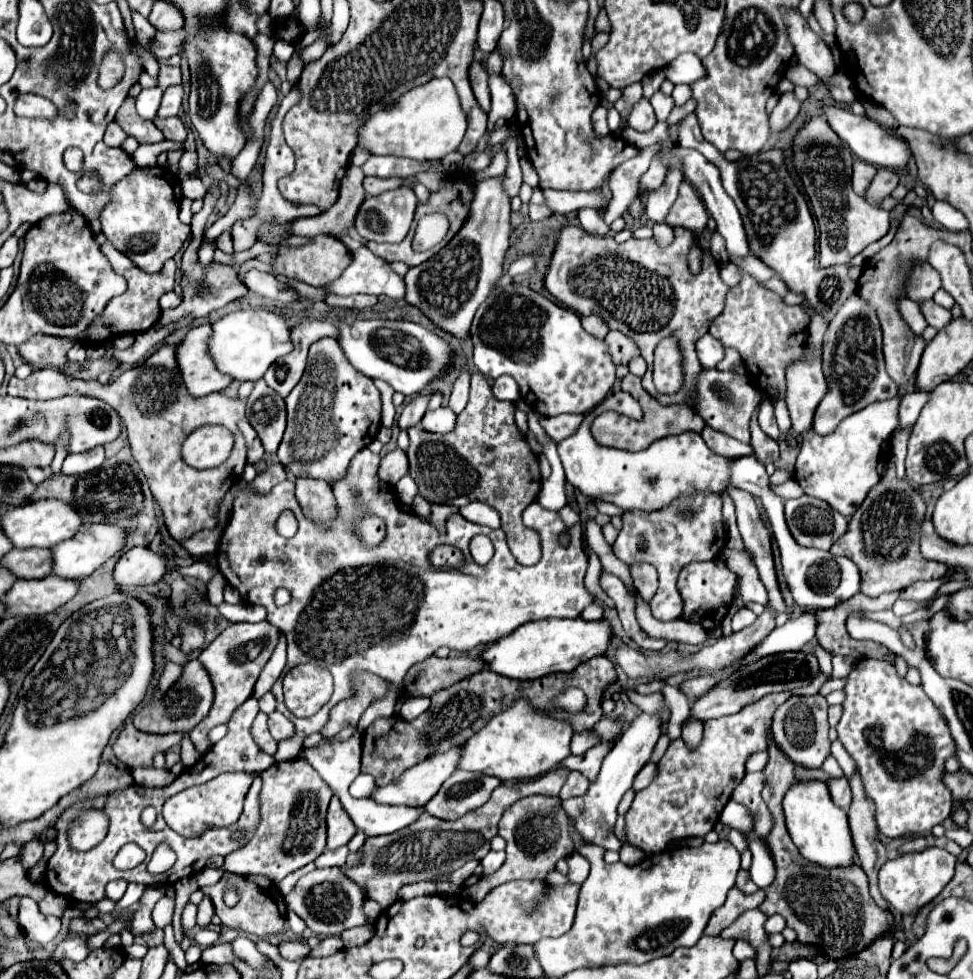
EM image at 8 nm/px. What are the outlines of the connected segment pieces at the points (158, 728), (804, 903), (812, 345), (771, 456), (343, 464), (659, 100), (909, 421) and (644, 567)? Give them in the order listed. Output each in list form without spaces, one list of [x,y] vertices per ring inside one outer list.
[[[191,659],[183,665],[183,673],[181,677],[175,681],[175,685],[165,693],[159,695],[159,687],[155,687],[155,693],[151,697],[151,701],[133,717],[133,725],[141,731],[147,733],[185,733],[183,741],[181,741],[181,757],[183,757],[183,767],[189,769],[199,761],[199,753],[193,747],[191,739],[187,739],[187,731],[191,731],[191,727],[195,727],[211,709],[211,699],[213,699],[213,687],[211,687],[211,679],[207,675],[207,671],[203,671],[203,665],[197,659]]]
[[[767,731],[767,751],[769,763],[765,767],[767,783],[763,789],[763,799],[775,819],[775,827],[767,835],[767,843],[771,845],[773,859],[777,863],[777,875],[775,881],[765,887],[765,901],[759,905],[759,909],[767,917],[775,913],[783,915],[787,927],[797,931],[797,941],[817,945],[829,959],[845,959],[857,955],[873,941],[895,929],[893,915],[891,911],[883,911],[881,907],[877,907],[877,903],[869,895],[869,881],[861,867],[851,867],[851,871],[823,871],[823,867],[815,867],[799,855],[797,847],[787,835],[781,807],[785,793],[795,783],[797,765],[783,755],[783,751],[773,741],[771,731]]]
[[[813,315],[811,323],[809,323],[811,335],[809,335],[809,343],[805,347],[805,357],[789,363],[785,369],[785,377],[787,377],[785,401],[787,401],[787,409],[791,415],[791,425],[793,425],[795,435],[811,429],[811,415],[815,413],[819,399],[823,399],[823,395],[827,393],[827,381],[821,371],[821,339],[823,339],[825,329],[827,329],[827,325],[823,323],[823,319],[819,319],[819,315]]]
[[[759,407],[751,415],[751,447],[755,449],[755,457],[763,465],[775,463],[775,459],[779,457],[779,443],[761,431],[757,423],[757,413],[759,413]]]
[[[323,337],[309,349],[307,369],[287,395],[287,431],[277,457],[293,477],[337,483],[346,475],[355,453],[367,447],[381,427],[381,393],[369,377],[359,373],[345,357],[341,345]]]
[[[657,91],[651,99],[651,105],[653,105],[653,109],[655,109],[655,115],[657,115],[657,121],[667,121],[667,117],[669,117],[669,113],[671,113],[671,109],[675,107],[675,103],[673,103],[673,97],[667,97],[667,95],[663,95],[661,91]]]
[[[917,391],[905,393],[901,397],[901,403],[899,403],[899,425],[897,425],[897,429],[911,429],[919,417],[919,411],[923,409],[923,403],[927,403],[927,399],[929,399],[927,395],[919,395]]]
[[[635,563],[635,567],[631,567],[631,575],[635,579],[635,587],[639,589],[641,597],[645,601],[649,601],[651,595],[655,595],[655,591],[657,591],[657,571],[655,571],[655,567],[648,563]]]

